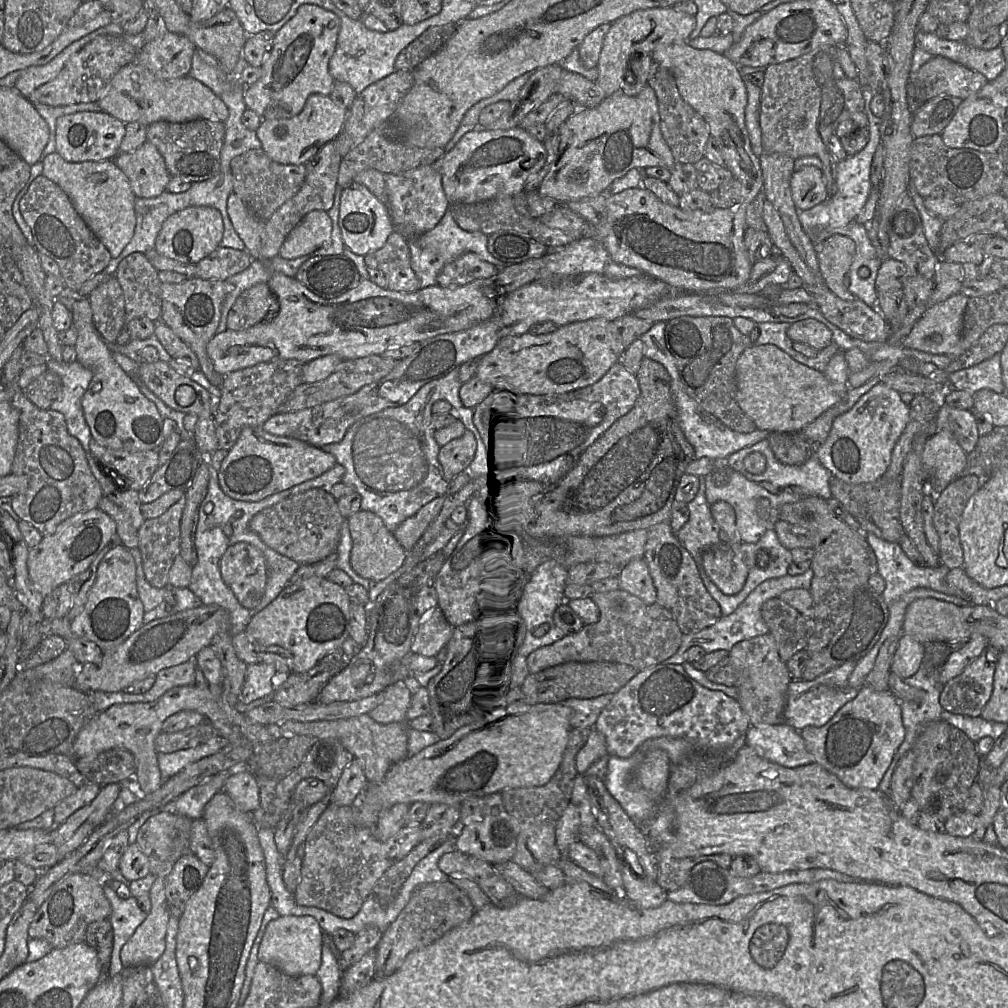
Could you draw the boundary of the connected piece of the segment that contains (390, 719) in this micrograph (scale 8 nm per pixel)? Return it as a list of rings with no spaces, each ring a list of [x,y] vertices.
[[[407,681],[396,682],[383,691],[379,703],[369,715],[381,724],[402,722],[406,720],[412,695],[413,688]]]

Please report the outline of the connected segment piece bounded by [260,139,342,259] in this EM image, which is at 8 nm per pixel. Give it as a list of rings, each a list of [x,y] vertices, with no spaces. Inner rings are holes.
[[[334,139],[321,147],[306,163],[306,175],[302,187],[264,223],[263,244],[260,249],[262,259],[272,259],[278,256],[279,250],[291,230],[300,223],[307,213],[313,210],[327,212],[333,206],[341,159],[336,149],[336,139]]]

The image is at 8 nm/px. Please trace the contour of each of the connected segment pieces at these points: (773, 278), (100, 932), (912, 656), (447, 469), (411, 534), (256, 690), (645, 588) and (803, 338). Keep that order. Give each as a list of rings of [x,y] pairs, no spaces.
[[[777,251],[767,258],[755,261],[748,281],[732,292],[756,294],[769,285],[784,286],[792,272],[790,263]]]
[[[109,919],[90,923],[85,942],[95,949],[100,963],[100,982],[109,978],[109,966],[113,948],[113,929]]]
[[[901,634],[890,671],[902,680],[909,678],[919,670],[923,657],[924,644],[907,634]]]
[[[465,430],[461,437],[440,447],[438,461],[442,467],[443,478],[449,482],[456,475],[465,471],[473,460],[475,451],[475,438],[468,430]]]
[[[446,495],[433,499],[415,515],[404,520],[393,530],[394,537],[406,552],[414,548],[426,528],[437,517],[445,497]]]
[[[248,664],[239,701],[249,704],[259,698],[273,695],[278,679],[279,677],[273,664]]]
[[[644,558],[634,559],[627,563],[617,579],[620,589],[647,604],[656,603],[656,590]]]
[[[806,318],[789,325],[787,336],[792,342],[801,342],[820,351],[832,342],[832,334],[825,324]]]

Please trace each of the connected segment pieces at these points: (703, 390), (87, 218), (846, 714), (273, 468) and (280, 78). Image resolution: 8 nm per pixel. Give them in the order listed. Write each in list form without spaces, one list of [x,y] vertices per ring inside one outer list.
[[[681,316],[666,321],[664,336],[666,347],[675,360],[683,388],[699,406],[734,431],[750,433],[757,429],[754,421],[737,403],[736,377],[738,358],[754,343],[748,335],[742,334],[735,327],[733,319],[723,316]]]
[[[57,152],[47,155],[42,165],[42,174],[66,193],[76,212],[108,249],[111,257],[118,257],[132,239],[136,225],[136,196],[124,172],[114,160],[67,162]]]
[[[862,686],[857,696],[847,702],[825,725],[806,726],[800,731],[814,762],[835,775],[848,788],[877,790],[894,754],[905,738],[900,701],[889,691],[876,691]]]
[[[262,427],[242,429],[218,470],[218,481],[225,494],[236,500],[259,501],[289,489],[330,470],[335,457],[298,439],[270,434]]]
[[[313,4],[301,5],[296,14],[275,33],[271,54],[261,67],[260,79],[245,88],[244,102],[247,109],[256,112],[261,120],[292,118],[303,110],[310,95],[330,95],[335,80],[329,73],[328,66],[336,49],[340,26],[340,18],[333,12]]]

